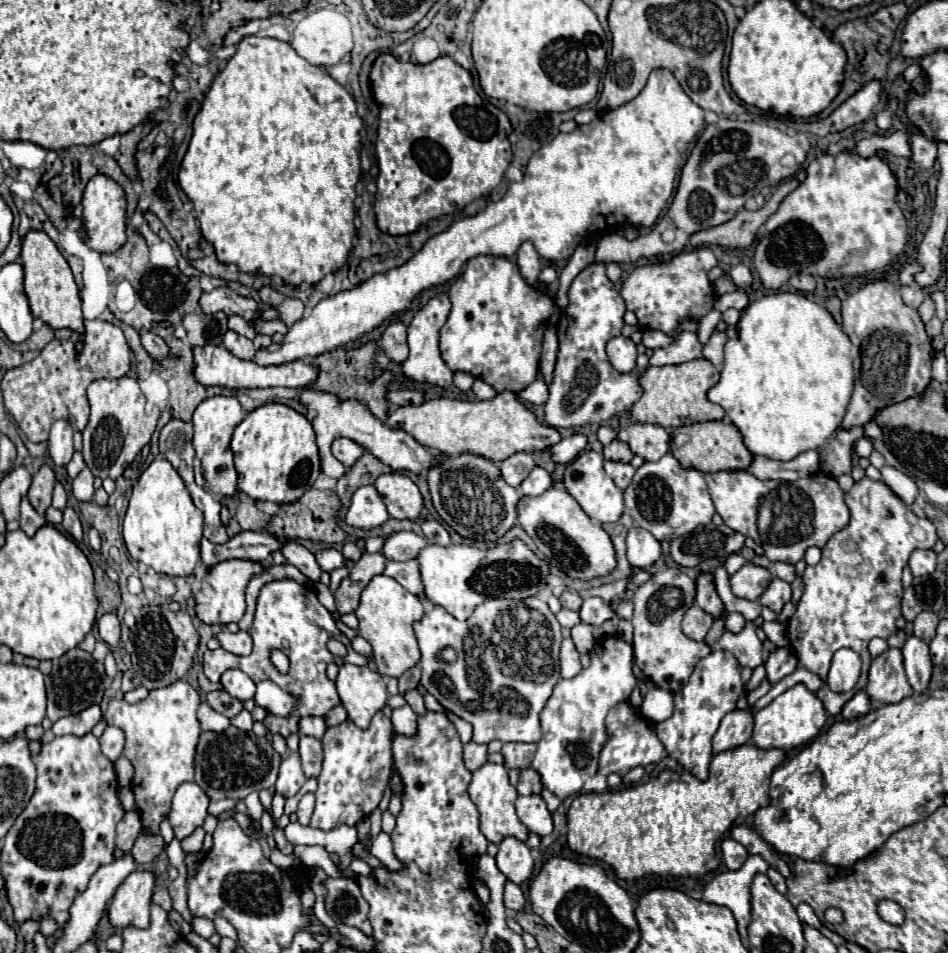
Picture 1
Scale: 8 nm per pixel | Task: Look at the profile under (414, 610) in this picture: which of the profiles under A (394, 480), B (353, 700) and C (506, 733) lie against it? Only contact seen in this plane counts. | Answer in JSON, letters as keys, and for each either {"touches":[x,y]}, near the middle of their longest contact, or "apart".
{"A":"apart","B":{"touches":[381,674]},"C":{"touches":[416,636]}}

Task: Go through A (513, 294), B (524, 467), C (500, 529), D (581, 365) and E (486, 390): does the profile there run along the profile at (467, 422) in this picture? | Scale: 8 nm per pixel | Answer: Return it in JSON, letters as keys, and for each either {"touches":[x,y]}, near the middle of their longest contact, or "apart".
{"A":{"touches":[508,390]},"B":{"touches":[516,452]},"C":{"touches":[472,454]},"D":{"touches":[549,426]},"E":{"touches":[486,399]}}

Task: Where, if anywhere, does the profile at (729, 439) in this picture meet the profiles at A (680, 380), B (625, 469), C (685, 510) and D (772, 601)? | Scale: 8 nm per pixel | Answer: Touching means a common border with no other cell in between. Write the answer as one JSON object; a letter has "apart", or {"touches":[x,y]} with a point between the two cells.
{"A":{"touches":[697,422]},"B":"apart","C":{"touches":[683,466]},"D":"apart"}

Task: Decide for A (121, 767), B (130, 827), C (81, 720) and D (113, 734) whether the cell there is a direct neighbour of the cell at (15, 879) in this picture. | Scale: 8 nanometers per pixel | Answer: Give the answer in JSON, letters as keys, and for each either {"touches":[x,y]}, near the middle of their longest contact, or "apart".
{"A":{"touches":[115,774]},"B":{"touches":[115,830]},"C":{"touches":[73,734]},"D":{"touches":[102,751]}}

